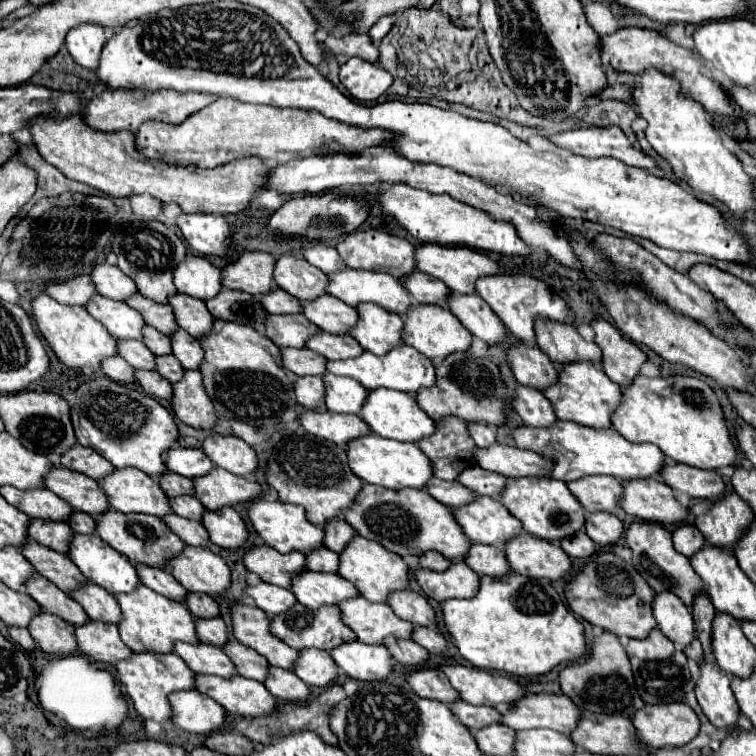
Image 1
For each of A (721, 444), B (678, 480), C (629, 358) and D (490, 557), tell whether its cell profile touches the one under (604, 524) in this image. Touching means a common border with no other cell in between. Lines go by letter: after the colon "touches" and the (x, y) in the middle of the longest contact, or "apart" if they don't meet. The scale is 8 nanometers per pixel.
A: apart
B: apart
C: apart
D: apart

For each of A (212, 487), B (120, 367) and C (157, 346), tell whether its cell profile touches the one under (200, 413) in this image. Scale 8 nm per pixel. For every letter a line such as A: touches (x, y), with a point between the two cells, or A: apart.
A: apart
B: apart
C: apart

